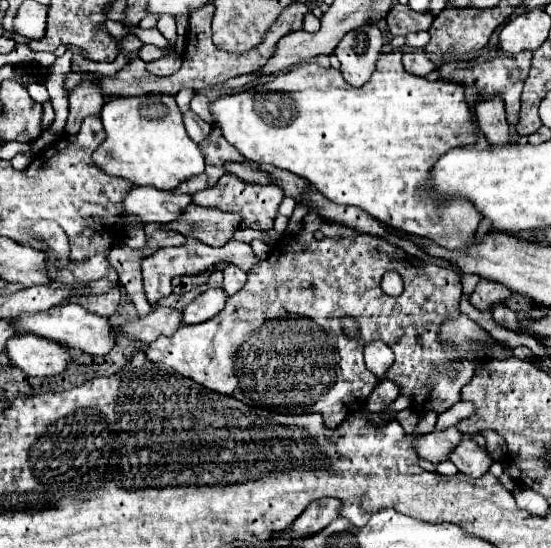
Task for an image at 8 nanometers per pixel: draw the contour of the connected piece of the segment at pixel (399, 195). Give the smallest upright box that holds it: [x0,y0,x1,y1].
[210,53,480,251]

